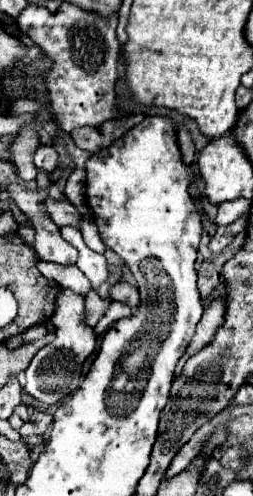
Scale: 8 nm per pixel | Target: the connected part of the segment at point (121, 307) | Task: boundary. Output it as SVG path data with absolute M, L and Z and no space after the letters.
M112 301L110 303L110 309L106 311L106 315L100 319L100 323L94 327L96 333L104 333L104 329L108 329L112 323L116 323L118 319L124 319L124 317L130 317L132 315L132 309L124 303L116 303Z

